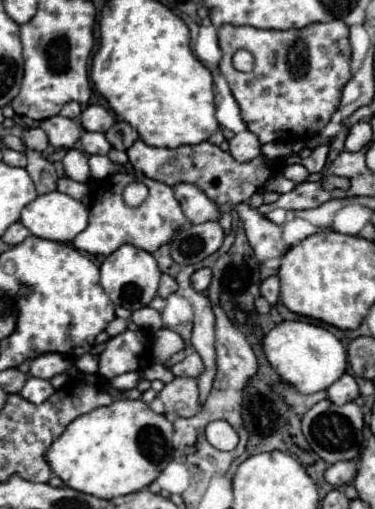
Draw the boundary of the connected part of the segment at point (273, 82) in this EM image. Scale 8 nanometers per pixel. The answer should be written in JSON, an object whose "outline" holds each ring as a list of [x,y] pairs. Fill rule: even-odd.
{"outline":[[[332,20],[326,24],[310,24],[300,30],[258,30],[252,26],[224,24],[218,28],[218,40],[222,50],[220,72],[230,84],[230,90],[240,106],[242,120],[246,122],[248,130],[258,136],[262,144],[274,140],[282,140],[290,144],[298,140],[306,140],[320,134],[320,130],[330,122],[332,114],[340,104],[342,90],[350,80],[348,70],[350,70],[352,52],[348,52],[348,26],[342,20]],[[240,48],[252,52],[256,60],[254,70],[248,74],[234,72],[232,68],[232,56]]]}

